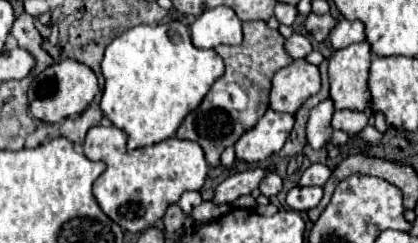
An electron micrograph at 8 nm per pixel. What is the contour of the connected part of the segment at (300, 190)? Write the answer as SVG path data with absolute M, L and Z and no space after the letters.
M296 185L288 191L286 203L294 211L308 211L308 209L318 207L322 195L324 195L322 187L300 187L300 185Z

